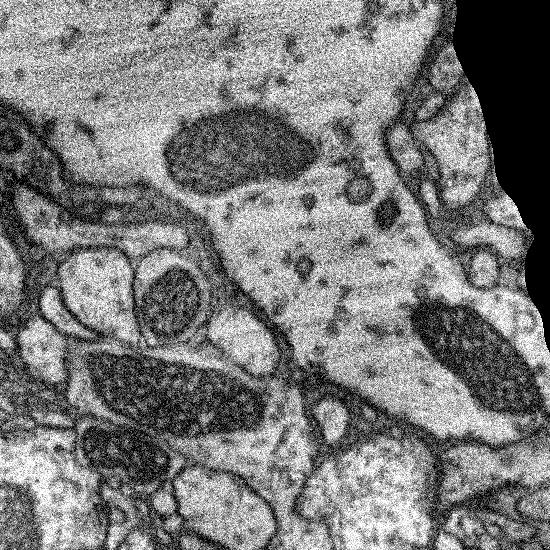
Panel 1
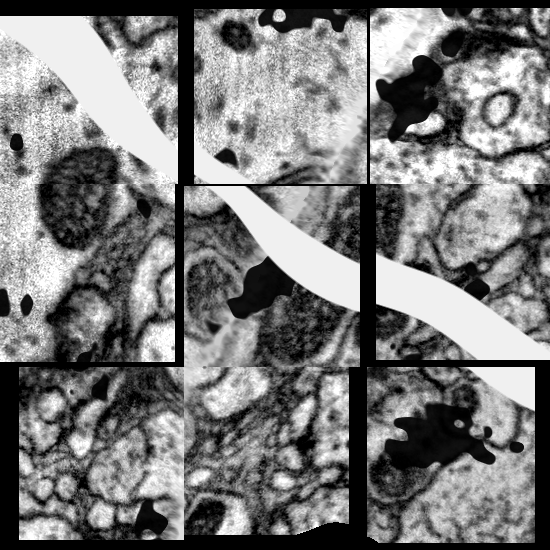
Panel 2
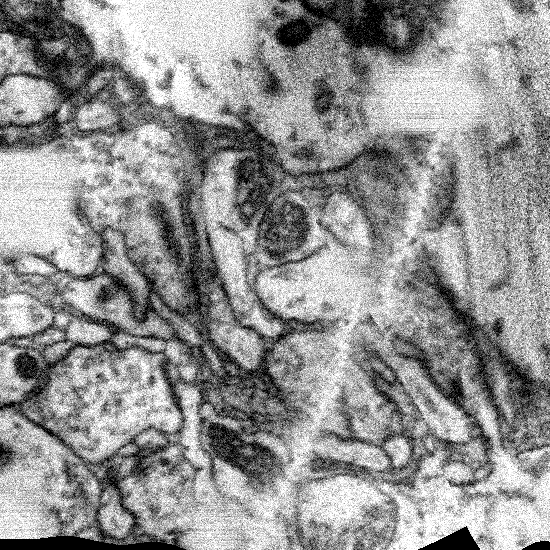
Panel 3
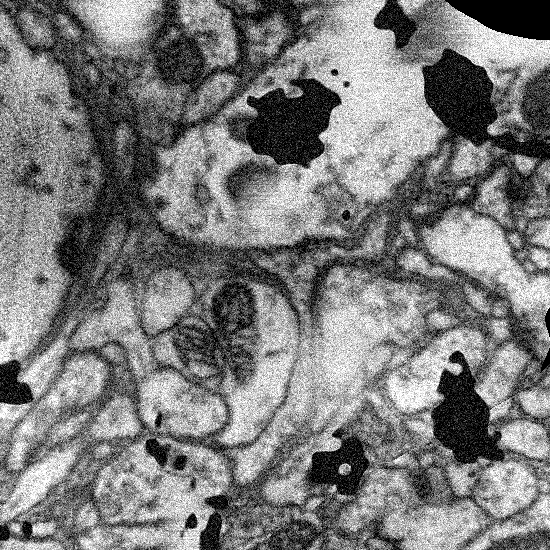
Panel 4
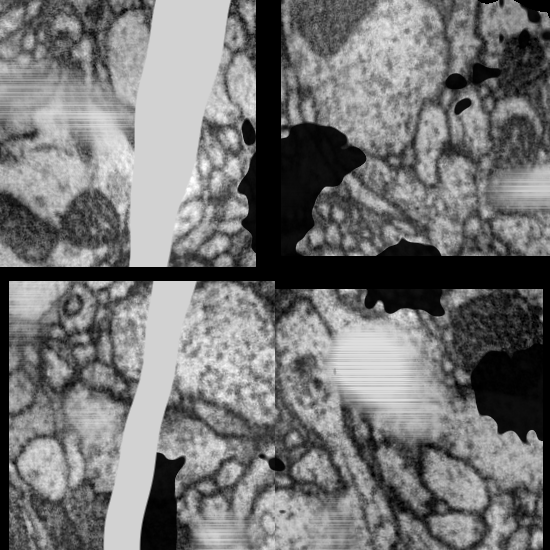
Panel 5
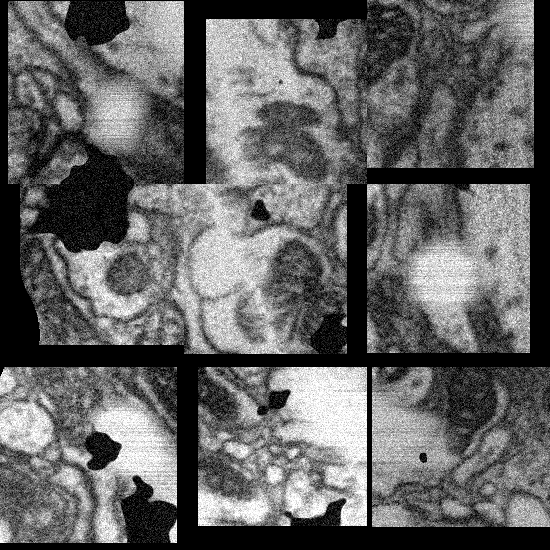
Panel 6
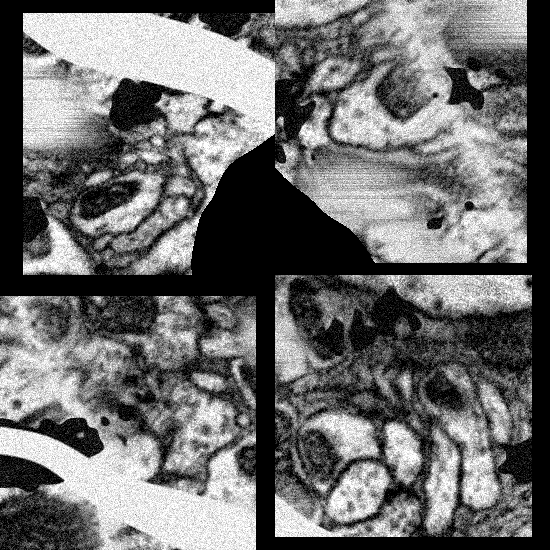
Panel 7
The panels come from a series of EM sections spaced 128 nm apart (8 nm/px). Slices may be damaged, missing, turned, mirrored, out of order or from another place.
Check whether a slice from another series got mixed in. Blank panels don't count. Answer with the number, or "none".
5

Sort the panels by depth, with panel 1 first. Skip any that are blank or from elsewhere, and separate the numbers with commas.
1, 2, 3, 4, 6, 7

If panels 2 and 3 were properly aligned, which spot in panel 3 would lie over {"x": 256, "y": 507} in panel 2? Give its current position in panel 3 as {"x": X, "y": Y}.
{"x": 227, "y": 464}

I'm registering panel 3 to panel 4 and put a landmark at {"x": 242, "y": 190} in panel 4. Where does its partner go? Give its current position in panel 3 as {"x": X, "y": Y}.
{"x": 277, "y": 96}

